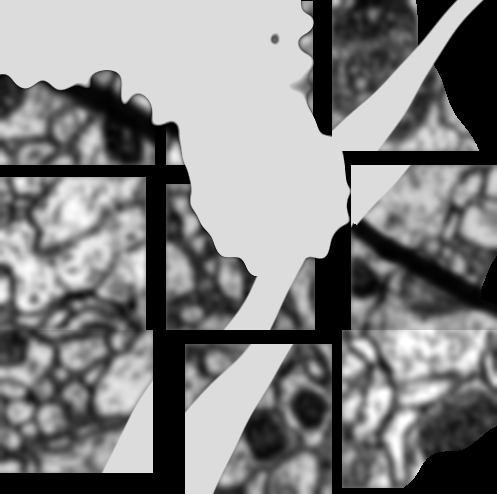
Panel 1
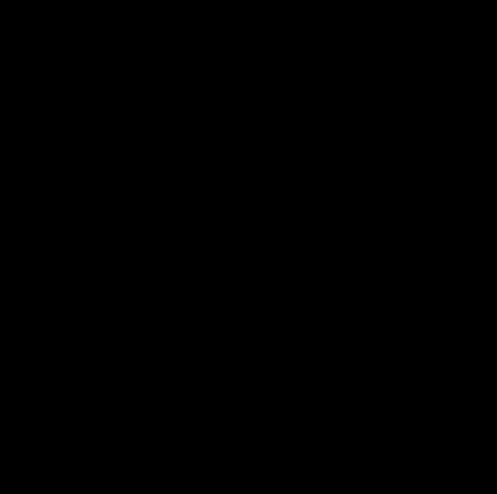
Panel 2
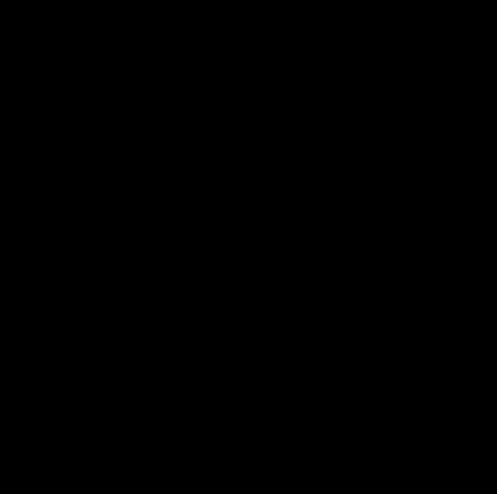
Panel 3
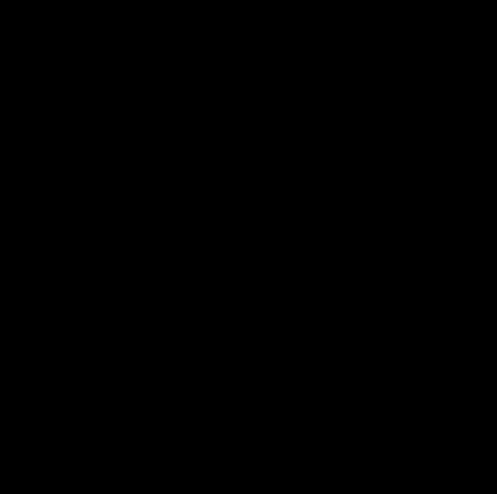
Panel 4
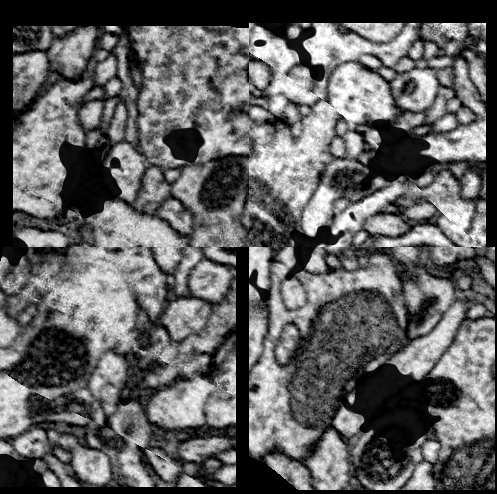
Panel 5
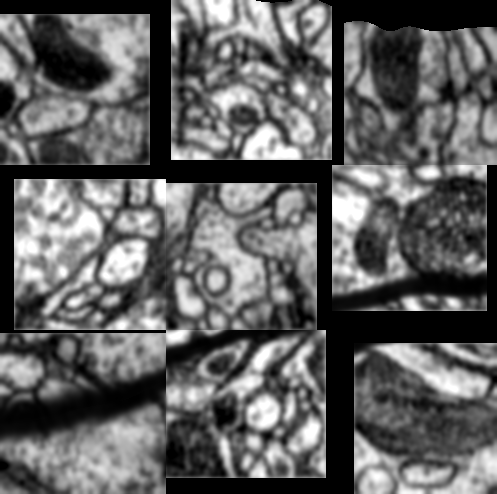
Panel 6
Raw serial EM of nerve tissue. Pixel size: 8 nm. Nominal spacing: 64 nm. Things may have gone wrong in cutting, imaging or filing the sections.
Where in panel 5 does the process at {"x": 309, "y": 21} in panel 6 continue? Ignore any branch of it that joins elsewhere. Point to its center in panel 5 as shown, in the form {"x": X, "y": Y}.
{"x": 470, "y": 186}

